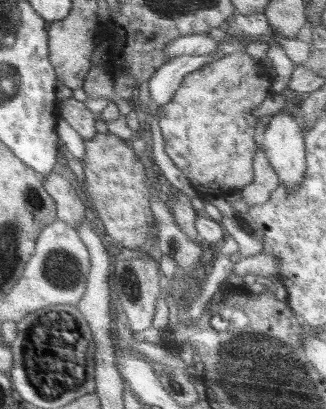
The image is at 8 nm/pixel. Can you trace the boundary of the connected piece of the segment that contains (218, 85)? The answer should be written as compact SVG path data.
M233 53L195 70L182 80L173 98L158 108L159 128L165 141L165 154L171 158L190 180L192 187L199 192L199 186L209 190L243 190L253 180L253 156L256 144L253 128L257 126L258 116L251 116L260 104L270 96L273 77L266 63L254 60L249 53Z

